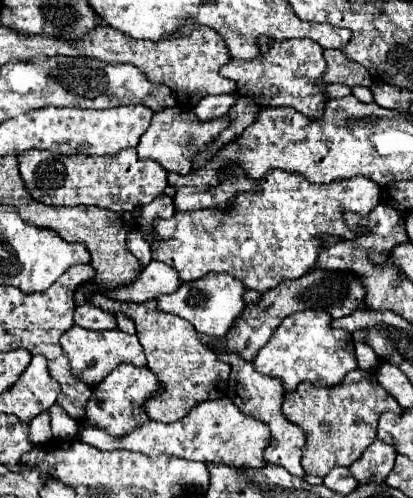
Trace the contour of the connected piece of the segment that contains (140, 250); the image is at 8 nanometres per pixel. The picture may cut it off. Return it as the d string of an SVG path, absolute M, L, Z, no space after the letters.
M131 230L127 235L127 248L129 251L141 260L141 266L145 268L151 262L151 248L145 242L145 238L141 236L139 230Z

